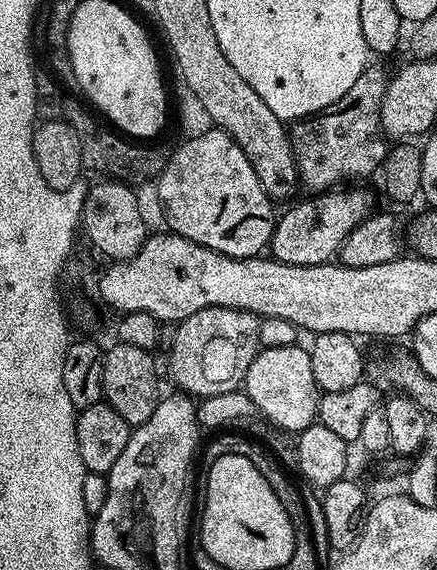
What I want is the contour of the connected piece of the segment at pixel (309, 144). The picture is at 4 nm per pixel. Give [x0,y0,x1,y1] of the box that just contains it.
[290,67,389,191]

